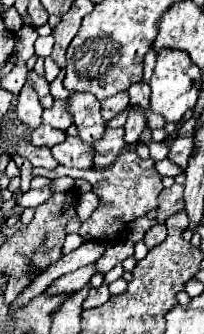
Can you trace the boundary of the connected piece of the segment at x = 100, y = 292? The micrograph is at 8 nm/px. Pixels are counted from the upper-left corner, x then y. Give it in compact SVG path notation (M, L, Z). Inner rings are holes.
M103 282L97 290L95 288L91 288L89 290L89 296L87 296L87 300L83 302L83 306L85 308L93 308L93 306L101 306L101 304L105 304L109 298L111 298L111 294L109 294L109 290L107 290L107 282Z

